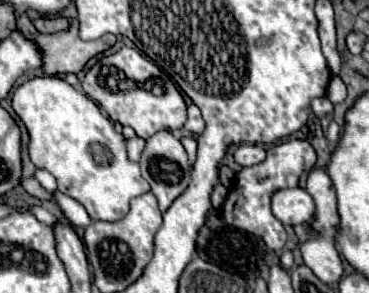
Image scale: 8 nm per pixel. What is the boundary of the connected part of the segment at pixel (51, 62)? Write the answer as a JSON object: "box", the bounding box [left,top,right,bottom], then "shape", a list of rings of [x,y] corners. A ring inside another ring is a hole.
{"box":[25,20,115,74],"shape":[[[77,20],[69,22],[69,28],[55,34],[25,34],[33,38],[43,50],[43,70],[45,74],[67,74],[81,72],[87,60],[109,50],[115,44],[113,34],[105,34],[99,40],[85,42],[79,38]]]}

